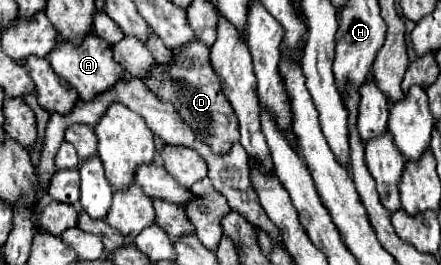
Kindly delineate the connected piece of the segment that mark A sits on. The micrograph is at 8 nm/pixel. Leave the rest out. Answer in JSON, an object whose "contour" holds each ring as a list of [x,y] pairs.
{"contour":[[[88,32],[78,46],[74,46],[68,40],[60,40],[56,44],[56,48],[48,54],[48,60],[52,64],[52,70],[58,76],[62,76],[72,88],[76,88],[80,100],[92,100],[96,94],[104,92],[112,84],[116,84],[124,74],[122,66],[118,66],[118,62],[114,62],[110,46],[106,46],[106,42],[102,42],[102,38],[96,38],[94,32]]]}

